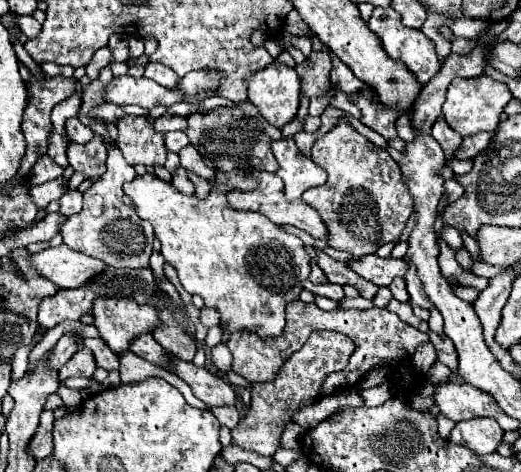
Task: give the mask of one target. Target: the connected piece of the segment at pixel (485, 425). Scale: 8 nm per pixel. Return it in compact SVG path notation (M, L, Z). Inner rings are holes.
M472 418L458 422L450 432L452 444L462 444L474 454L492 454L502 442L504 430L494 418Z

